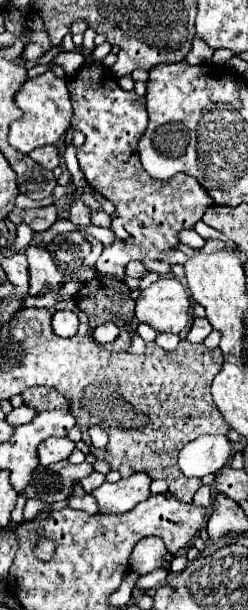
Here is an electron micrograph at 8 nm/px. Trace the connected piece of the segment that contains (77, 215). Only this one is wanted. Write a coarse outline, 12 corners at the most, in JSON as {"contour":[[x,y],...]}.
{"contour":[[77,195],[70,209],[76,226],[90,225],[91,208]]}

